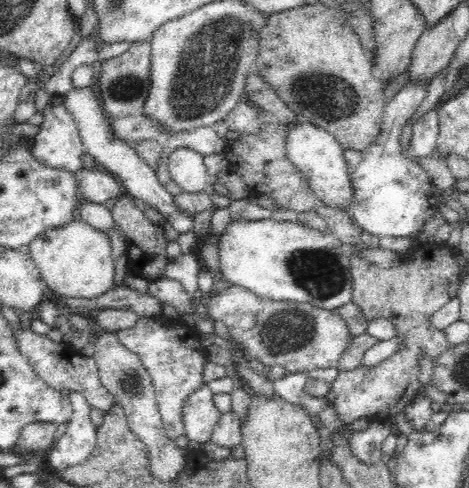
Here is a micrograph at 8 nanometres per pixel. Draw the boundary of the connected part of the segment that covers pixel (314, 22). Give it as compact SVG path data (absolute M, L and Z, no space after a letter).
M322 3L304 4L292 10L268 15L268 20L258 36L256 62L260 77L266 80L290 110L298 112L300 120L329 132L336 137L342 148L360 152L374 144L380 136L384 108L390 99L384 94L383 83L371 72L370 54L338 8Z

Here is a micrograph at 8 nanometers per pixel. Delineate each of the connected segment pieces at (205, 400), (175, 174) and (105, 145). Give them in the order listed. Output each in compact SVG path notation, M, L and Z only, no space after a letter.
M209 385L197 388L184 403L185 435L190 440L203 445L211 437L222 414L218 413L213 401L215 394L209 389Z
M177 148L167 159L170 176L184 193L209 189L204 156L191 148Z
M94 86L84 88L72 88L63 96L64 107L68 109L72 119L76 121L80 138L86 152L102 166L107 172L110 172L124 187L124 190L132 196L132 198L143 200L146 206L156 208L158 212L165 216L166 222L169 222L178 234L186 234L193 229L194 214L182 212L174 204L174 195L168 193L162 183L158 180L157 174L153 168L150 168L135 148L131 148L126 142L120 140L118 136L112 134L109 127L109 119L100 101L96 97L96 92L92 89Z

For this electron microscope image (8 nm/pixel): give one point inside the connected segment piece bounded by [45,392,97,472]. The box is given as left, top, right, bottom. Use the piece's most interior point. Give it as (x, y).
(76, 445)

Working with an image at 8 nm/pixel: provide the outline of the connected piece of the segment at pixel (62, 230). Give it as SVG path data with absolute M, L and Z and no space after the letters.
M78 218L64 226L48 228L36 236L27 249L32 265L48 290L66 298L83 299L104 296L114 288L116 268L111 252L109 235Z

